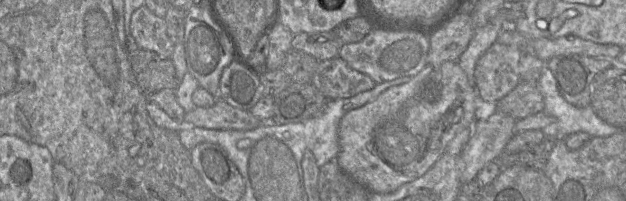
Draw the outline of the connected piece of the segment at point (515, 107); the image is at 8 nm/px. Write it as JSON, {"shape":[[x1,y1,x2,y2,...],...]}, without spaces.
{"shape":[[523,81,497,101,496,105,499,112,517,120,544,111,544,100,538,83]]}

